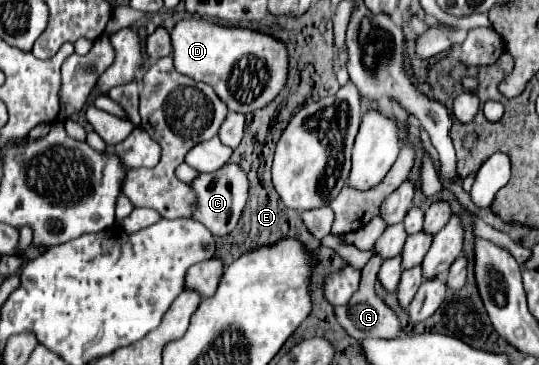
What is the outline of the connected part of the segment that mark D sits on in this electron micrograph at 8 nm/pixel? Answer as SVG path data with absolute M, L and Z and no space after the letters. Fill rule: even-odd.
M189 18L175 24L175 28L171 30L171 42L173 42L175 68L181 74L187 74L195 80L201 80L213 86L219 98L223 98L223 102L233 112L247 114L249 106L261 108L269 104L287 84L289 52L285 42L271 34L261 34L257 30L241 28L241 26L227 28L203 18ZM263 62L267 62L267 70ZM267 72L271 74L271 78ZM261 90L263 94L259 94Z

